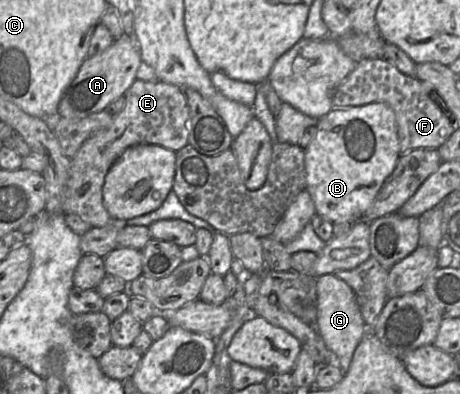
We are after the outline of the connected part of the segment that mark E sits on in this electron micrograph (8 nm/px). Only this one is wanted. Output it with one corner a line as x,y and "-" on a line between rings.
137,79
124,94
126,102
122,110
115,115
112,124
87,138
71,158
70,176
65,188
63,210
65,213
76,213
92,227
113,224
123,228
127,220
113,218
103,205
102,188
105,176
116,159
128,147
137,143
154,143
173,151
178,151
188,144
188,121
190,109
184,89
161,80
145,81

